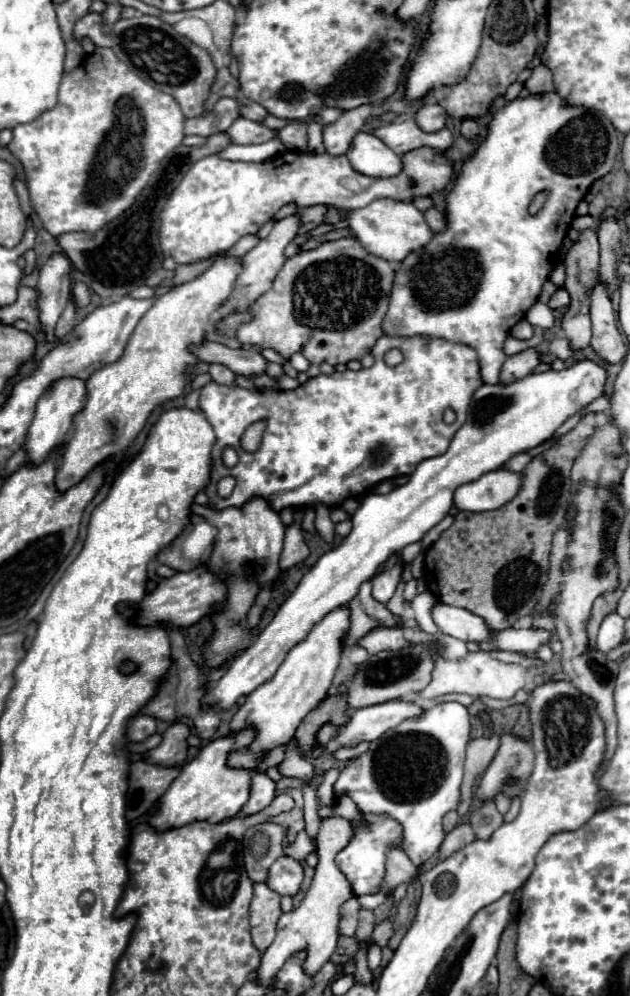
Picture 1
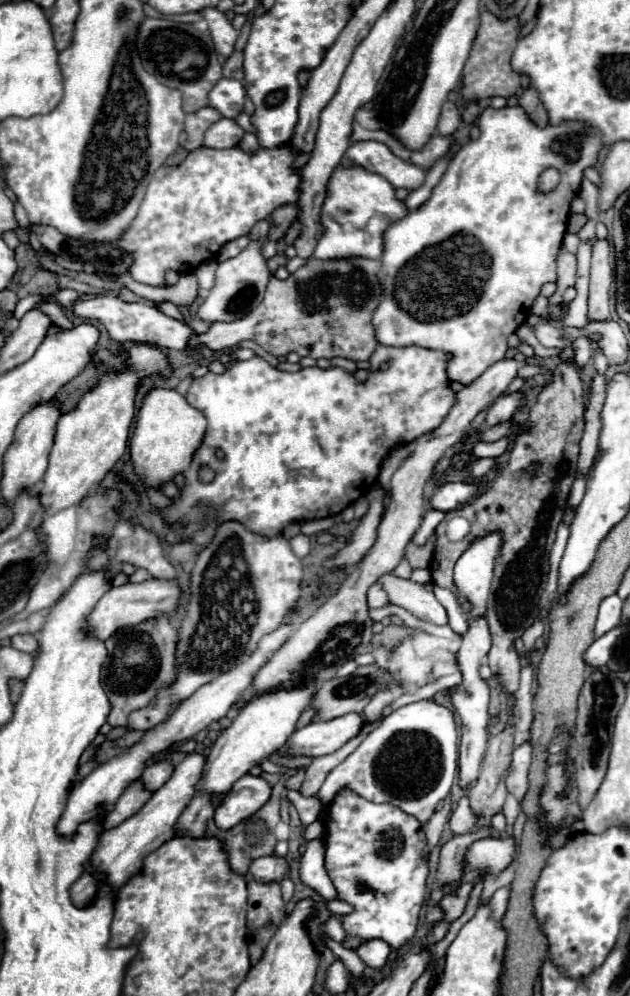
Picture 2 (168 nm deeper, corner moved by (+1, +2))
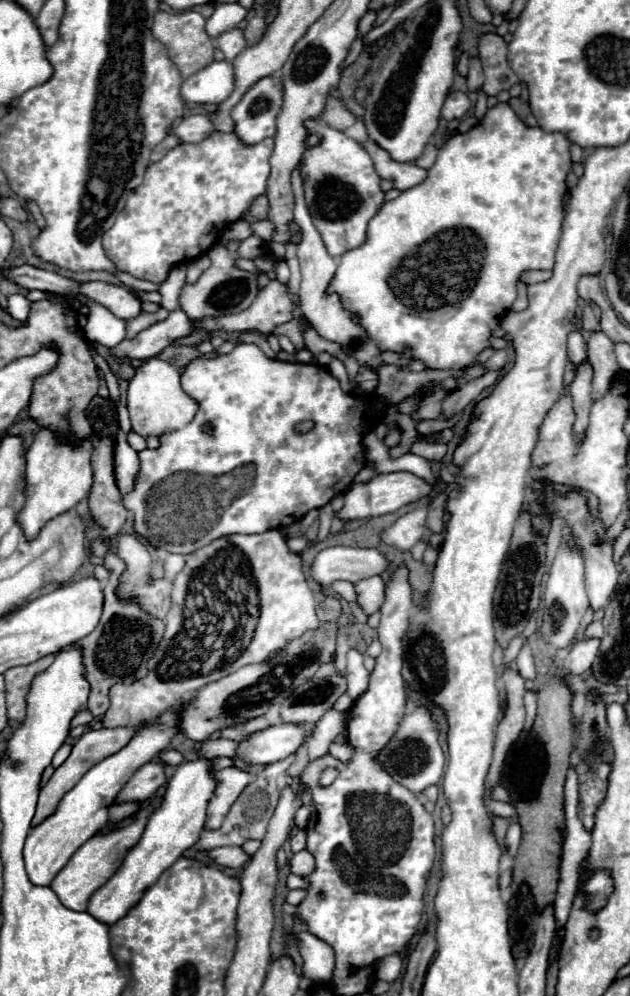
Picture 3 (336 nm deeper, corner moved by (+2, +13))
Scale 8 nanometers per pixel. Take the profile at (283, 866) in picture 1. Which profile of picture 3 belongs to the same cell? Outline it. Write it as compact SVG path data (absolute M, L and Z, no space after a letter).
M213 848L207 852L207 856L219 864L219 866L229 866L229 868L243 868L243 864L249 860L249 856L241 848Z

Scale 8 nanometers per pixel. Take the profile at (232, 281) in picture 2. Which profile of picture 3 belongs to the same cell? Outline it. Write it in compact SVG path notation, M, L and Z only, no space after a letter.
M213 246L209 250L209 258L213 264L199 276L197 282L185 284L179 294L179 306L189 316L189 320L201 320L201 318L209 318L209 316L219 318L225 314L243 312L253 304L253 300L259 292L257 278L251 272L235 268L233 258L229 256L229 250L225 246Z

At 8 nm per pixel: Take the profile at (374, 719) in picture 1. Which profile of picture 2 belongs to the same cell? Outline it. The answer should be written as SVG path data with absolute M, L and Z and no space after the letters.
M348 713L330 721L314 721L288 737L288 753L308 757L334 753L354 739L364 725L366 721L358 713Z

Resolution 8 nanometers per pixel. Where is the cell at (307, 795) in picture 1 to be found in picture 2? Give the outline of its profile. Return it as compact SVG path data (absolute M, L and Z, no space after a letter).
M314 839L306 843L306 851L302 855L302 863L300 863L300 879L312 887L314 891L318 891L318 895L324 901L334 901L338 899L334 885L326 873L324 867L324 843L322 839Z

